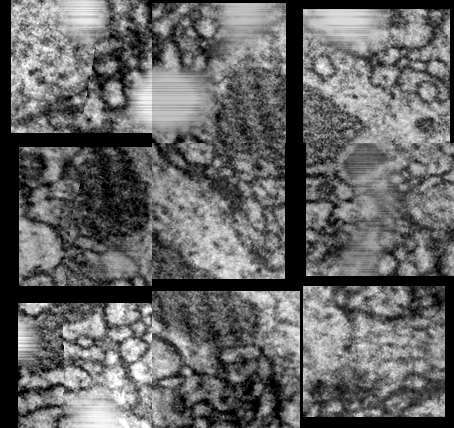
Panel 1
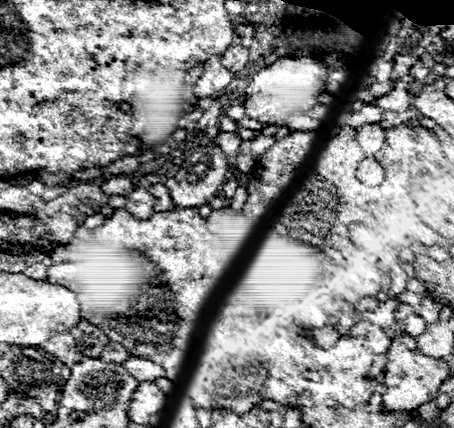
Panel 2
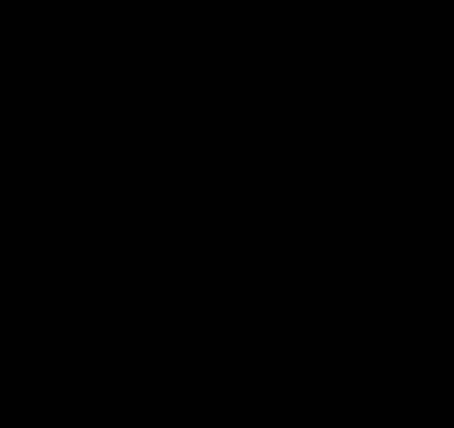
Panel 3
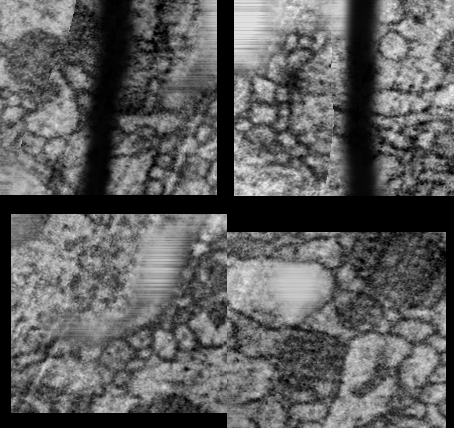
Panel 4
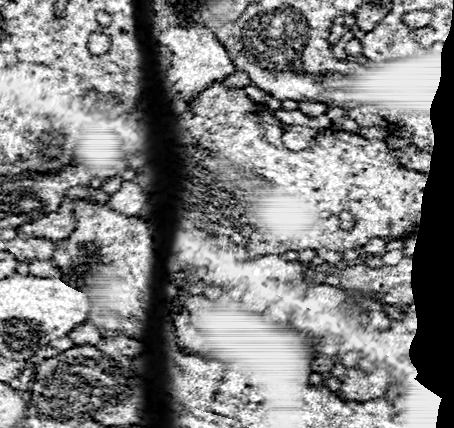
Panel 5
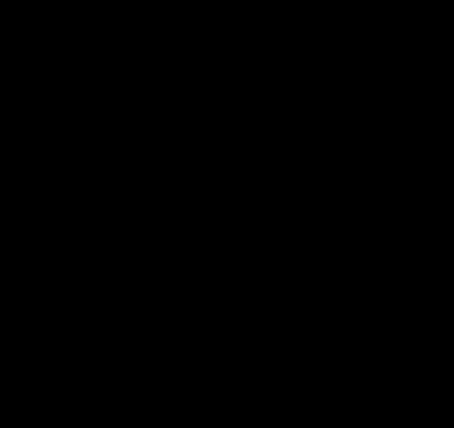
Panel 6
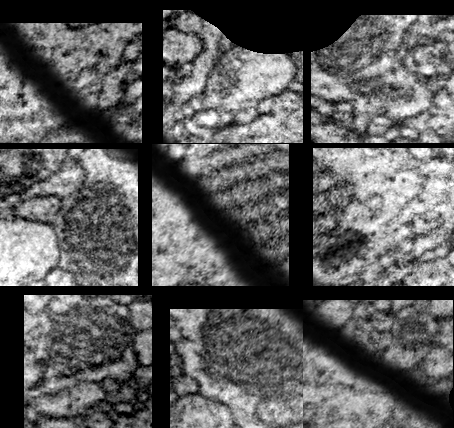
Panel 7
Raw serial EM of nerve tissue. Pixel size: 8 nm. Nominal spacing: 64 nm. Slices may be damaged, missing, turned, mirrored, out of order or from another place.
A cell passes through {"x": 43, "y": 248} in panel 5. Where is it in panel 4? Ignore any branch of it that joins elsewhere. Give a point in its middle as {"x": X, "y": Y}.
{"x": 327, "y": 250}

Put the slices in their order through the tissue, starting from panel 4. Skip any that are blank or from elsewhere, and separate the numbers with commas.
4, 2, 1, 7, 5

